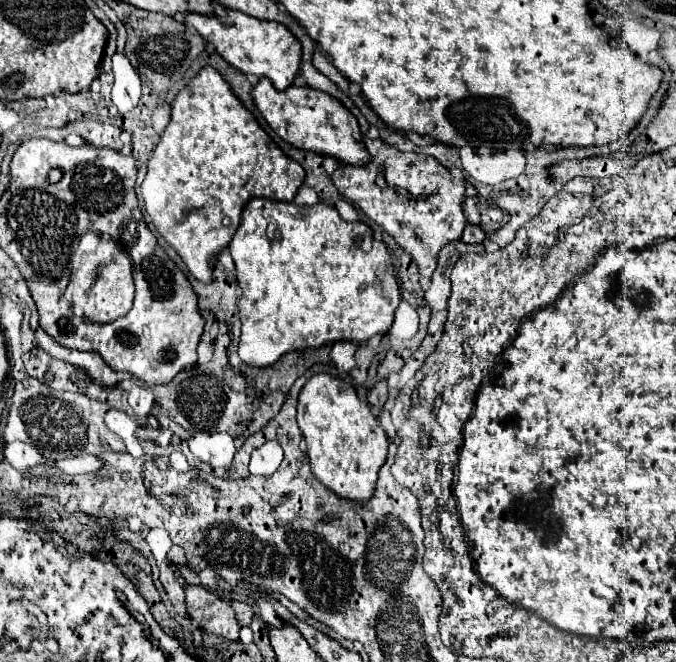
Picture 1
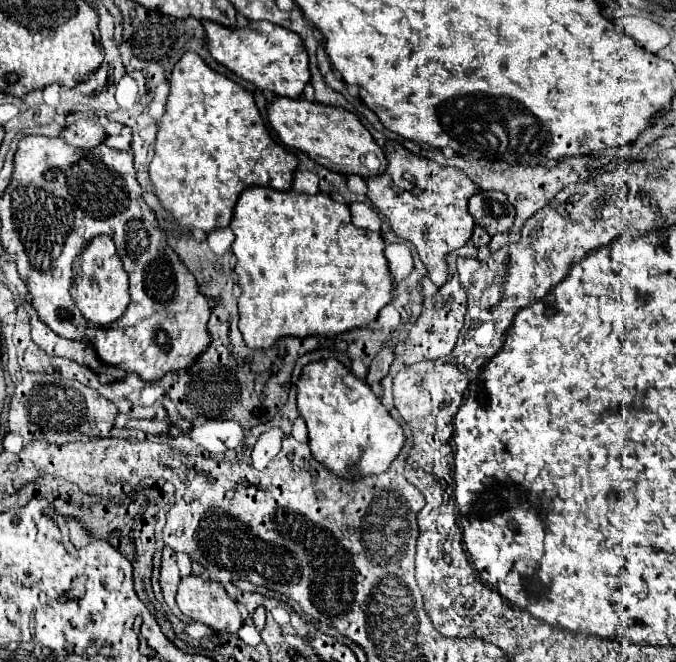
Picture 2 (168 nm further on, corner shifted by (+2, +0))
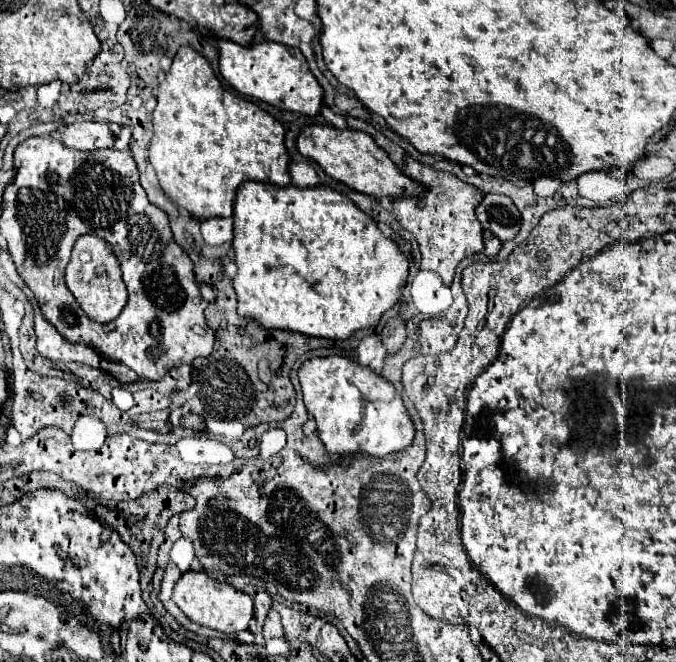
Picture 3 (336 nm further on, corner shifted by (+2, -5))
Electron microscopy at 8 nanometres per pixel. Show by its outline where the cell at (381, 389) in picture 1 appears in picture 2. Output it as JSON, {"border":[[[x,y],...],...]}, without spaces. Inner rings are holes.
{"border":[[[383,346],[375,354],[375,358],[373,358],[371,366],[369,366],[369,372],[367,372],[367,384],[369,386],[373,386],[375,382],[381,382],[381,378],[387,376],[391,360],[393,360],[393,348],[391,346]]]}

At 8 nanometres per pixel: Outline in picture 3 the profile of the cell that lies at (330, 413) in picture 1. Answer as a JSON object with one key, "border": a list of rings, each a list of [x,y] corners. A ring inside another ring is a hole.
{"border":[[[341,355],[333,357],[315,357],[305,361],[299,367],[299,381],[303,389],[303,401],[307,413],[317,421],[317,435],[323,441],[327,453],[331,455],[351,455],[351,453],[367,453],[371,457],[385,457],[389,453],[405,451],[413,443],[415,427],[407,415],[401,395],[393,389],[389,381],[379,377],[369,367],[361,367],[357,361]]]}

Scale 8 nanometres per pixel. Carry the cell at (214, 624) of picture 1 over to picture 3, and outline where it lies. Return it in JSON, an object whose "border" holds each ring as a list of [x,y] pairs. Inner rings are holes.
{"border":[[[187,571],[181,575],[173,589],[173,601],[175,605],[195,623],[203,627],[211,627],[217,631],[223,631],[227,635],[237,635],[239,631],[249,627],[249,619],[253,617],[253,599],[235,587],[227,585],[225,581],[211,579],[203,571]]]}

